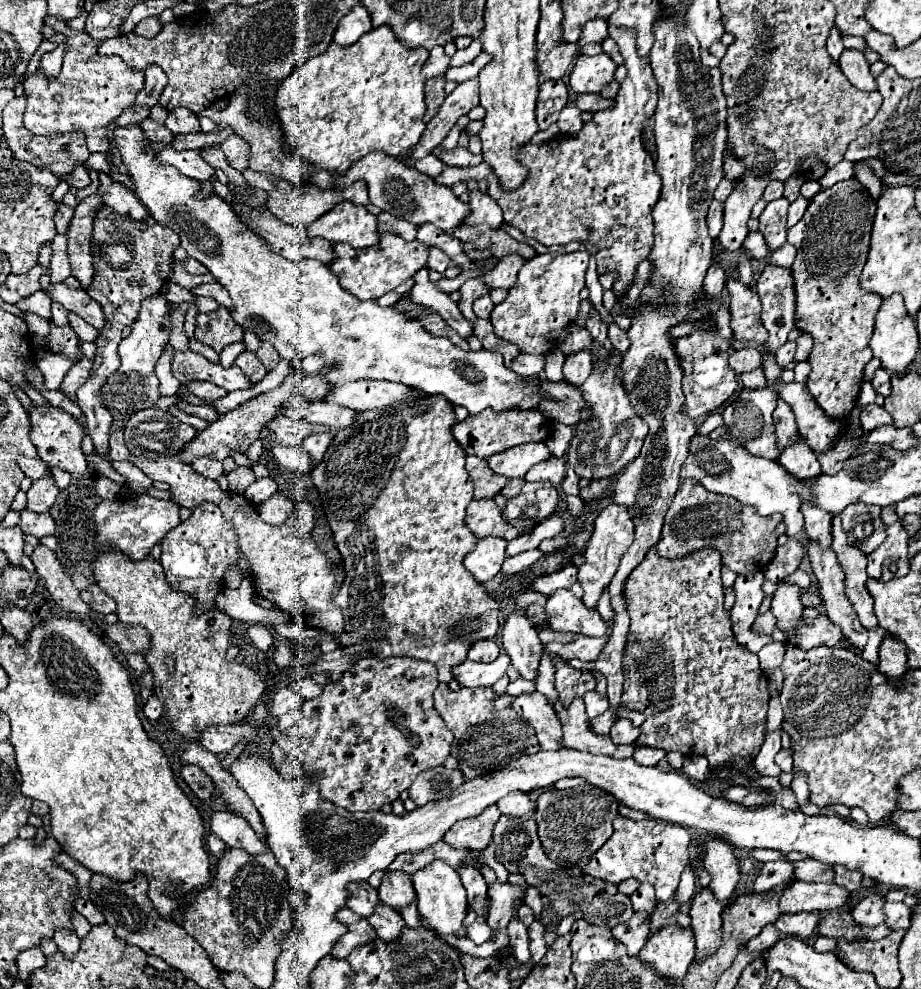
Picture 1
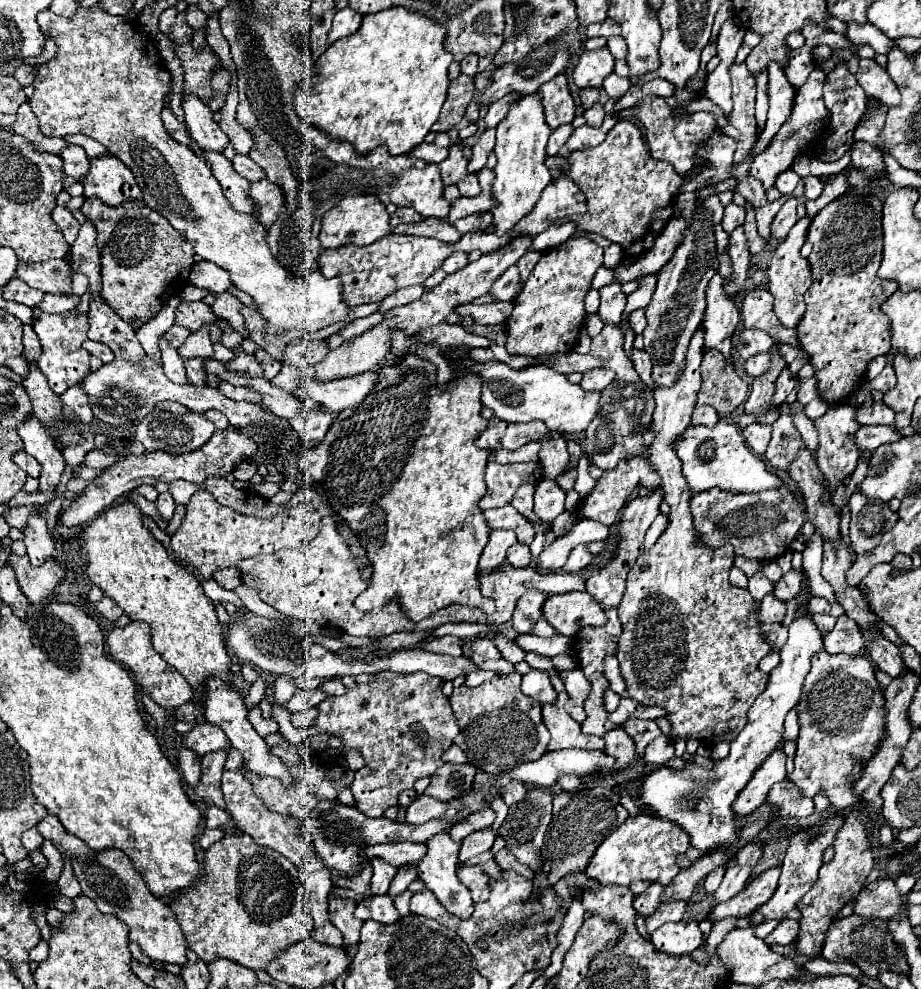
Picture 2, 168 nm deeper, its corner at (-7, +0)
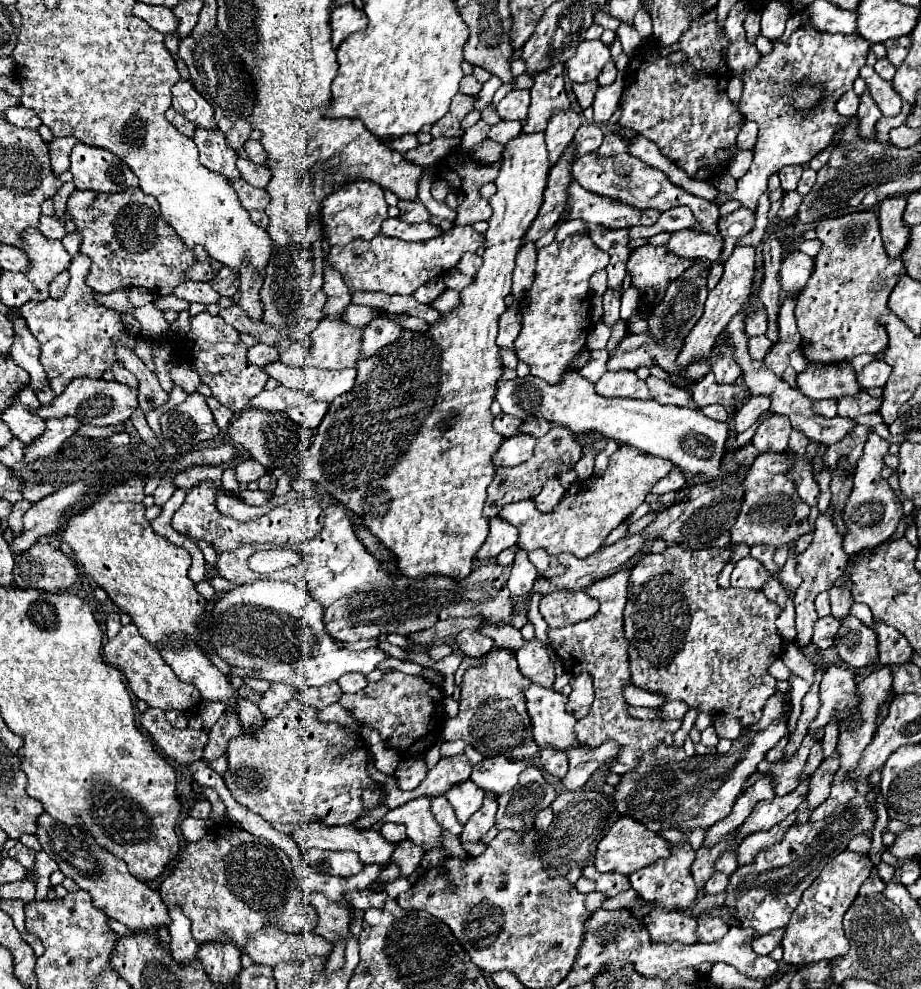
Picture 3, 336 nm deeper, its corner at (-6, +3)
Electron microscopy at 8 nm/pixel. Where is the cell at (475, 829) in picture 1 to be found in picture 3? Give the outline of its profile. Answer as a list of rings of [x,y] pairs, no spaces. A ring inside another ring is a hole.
[[[466,780],[458,786],[452,786],[452,790],[448,790],[448,794],[446,794],[460,824],[466,824],[468,818],[482,806],[484,796],[486,796],[486,792],[470,780]]]

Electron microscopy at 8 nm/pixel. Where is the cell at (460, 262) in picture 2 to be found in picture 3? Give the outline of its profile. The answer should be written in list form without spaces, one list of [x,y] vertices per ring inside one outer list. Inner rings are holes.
[[[466,252],[460,260],[458,260],[458,266],[456,270],[460,274],[466,274],[466,276],[474,276],[478,272],[478,268],[482,266],[482,258],[478,254],[472,254],[472,252]]]

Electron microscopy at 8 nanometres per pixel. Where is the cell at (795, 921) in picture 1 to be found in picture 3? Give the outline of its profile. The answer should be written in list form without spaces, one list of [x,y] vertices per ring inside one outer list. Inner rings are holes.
[[[778,928],[778,930],[772,930],[770,934],[762,936],[762,938],[756,938],[756,940],[752,942],[756,954],[770,954],[776,946],[780,946],[780,940],[782,940],[782,936],[784,936],[784,930],[786,930],[786,928]]]

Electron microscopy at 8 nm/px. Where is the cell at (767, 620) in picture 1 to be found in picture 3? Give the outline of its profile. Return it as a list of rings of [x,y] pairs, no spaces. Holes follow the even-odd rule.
[[[770,578],[770,582],[766,582],[762,586],[762,592],[766,594],[768,600],[776,602],[780,608],[784,608],[786,602],[788,602],[788,594],[786,594],[786,590],[780,586],[780,582],[776,578]]]

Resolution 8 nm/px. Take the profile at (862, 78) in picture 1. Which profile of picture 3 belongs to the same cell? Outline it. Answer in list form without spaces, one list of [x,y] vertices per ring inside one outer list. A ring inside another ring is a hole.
[[[864,66],[860,70],[860,76],[864,78],[864,82],[866,82],[868,90],[870,90],[870,96],[874,98],[874,102],[878,104],[882,114],[884,116],[898,116],[900,108],[902,108],[902,100],[900,100],[898,92],[892,88],[892,84],[882,80],[874,72],[874,68],[870,68],[870,66]]]

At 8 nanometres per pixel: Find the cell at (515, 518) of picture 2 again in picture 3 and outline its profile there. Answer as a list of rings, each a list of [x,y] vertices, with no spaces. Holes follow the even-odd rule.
[[[620,444],[620,450],[610,456],[608,470],[600,478],[574,482],[554,512],[542,514],[532,500],[522,500],[502,506],[498,516],[518,528],[518,546],[522,550],[530,552],[534,548],[544,548],[548,554],[570,552],[578,558],[586,558],[600,548],[610,530],[622,524],[644,502],[652,486],[672,468],[674,464],[668,460]]]

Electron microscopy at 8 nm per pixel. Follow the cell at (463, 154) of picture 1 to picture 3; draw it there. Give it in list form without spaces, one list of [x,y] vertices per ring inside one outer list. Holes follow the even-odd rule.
[[[404,136],[404,138],[398,138],[398,140],[384,140],[390,148],[394,148],[396,152],[400,152],[400,154],[406,154],[406,152],[410,152],[410,150],[414,150],[414,148],[418,148],[420,146],[420,142],[418,142],[418,138],[416,136]]]

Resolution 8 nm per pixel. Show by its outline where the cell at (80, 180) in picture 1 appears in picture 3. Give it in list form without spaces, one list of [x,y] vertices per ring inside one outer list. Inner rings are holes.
[[[66,136],[66,138],[54,138],[48,146],[50,146],[50,158],[52,158],[52,170],[54,174],[66,172],[70,166],[70,152],[72,148],[78,144],[78,140],[74,136]]]

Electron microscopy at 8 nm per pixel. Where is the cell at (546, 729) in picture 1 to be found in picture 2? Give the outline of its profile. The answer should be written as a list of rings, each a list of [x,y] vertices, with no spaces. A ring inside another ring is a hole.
[[[531,669],[527,675],[523,675],[521,689],[523,693],[527,693],[527,697],[535,697],[541,703],[553,703],[557,699],[557,691],[553,689],[545,671]]]

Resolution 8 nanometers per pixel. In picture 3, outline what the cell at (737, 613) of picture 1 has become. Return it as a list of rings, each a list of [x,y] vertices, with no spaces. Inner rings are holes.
[[[746,556],[742,560],[736,562],[734,570],[732,570],[732,578],[730,584],[732,586],[748,586],[752,590],[760,590],[762,584],[770,578],[772,574],[762,566],[762,562],[758,562],[752,556]]]

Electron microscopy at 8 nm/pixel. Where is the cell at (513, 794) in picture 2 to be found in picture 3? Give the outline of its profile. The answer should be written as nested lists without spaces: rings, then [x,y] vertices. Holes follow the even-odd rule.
[[[496,756],[482,760],[478,766],[474,766],[470,778],[486,792],[504,794],[506,790],[512,790],[518,782],[518,774],[526,768],[524,762],[512,762],[508,758]]]

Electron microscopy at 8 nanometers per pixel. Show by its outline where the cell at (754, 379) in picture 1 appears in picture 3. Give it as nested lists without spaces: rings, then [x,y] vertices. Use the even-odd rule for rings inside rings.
[[[756,336],[756,338],[750,338],[748,340],[748,350],[750,350],[750,358],[756,358],[756,362],[760,362],[766,352],[770,350],[772,342],[766,338],[766,336]]]

